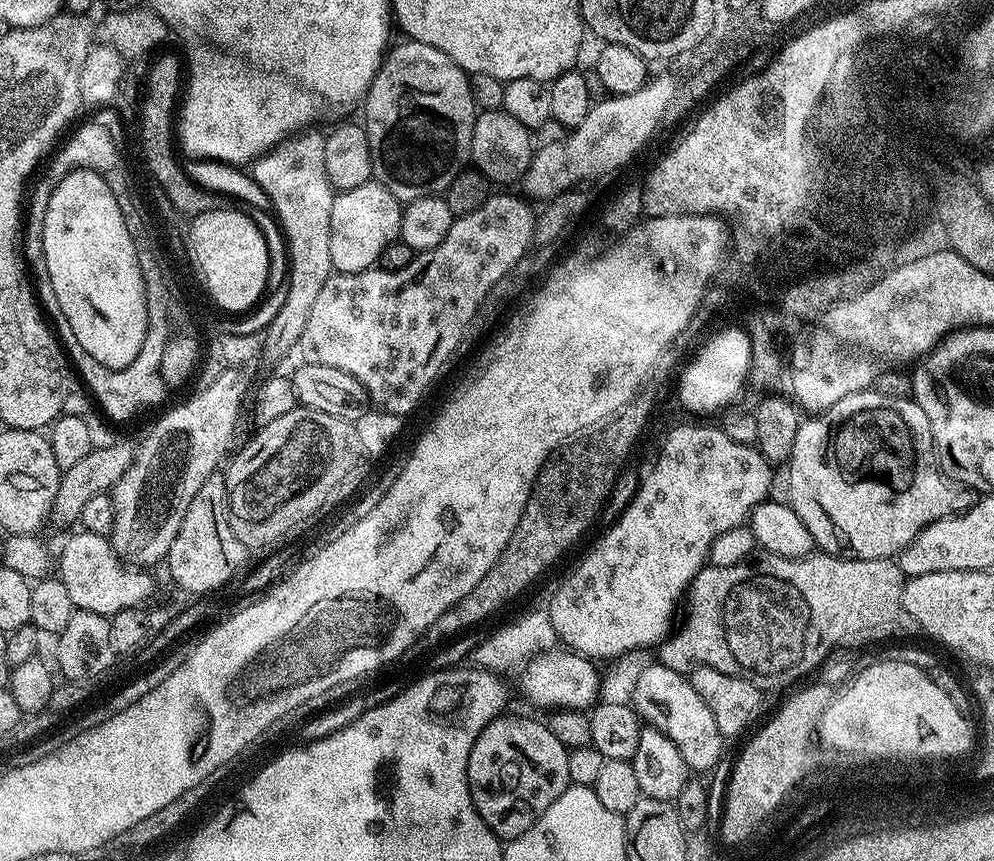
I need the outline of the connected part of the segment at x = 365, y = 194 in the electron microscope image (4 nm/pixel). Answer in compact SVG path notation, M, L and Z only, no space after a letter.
M369 182L340 192L330 210L330 258L336 272L364 272L379 261L382 250L400 235L401 201L386 186Z

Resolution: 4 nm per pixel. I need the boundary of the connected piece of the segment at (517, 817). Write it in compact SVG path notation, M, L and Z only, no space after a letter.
M501 714L484 727L470 750L468 785L478 814L482 814L486 826L490 826L495 836L504 842L518 838L518 834L534 826L534 822L550 806L550 802L554 802L568 789L570 769L566 763L567 757L568 749L562 746L562 742L558 742L558 738L554 738L554 734L550 734L547 723L540 721L539 724L528 716Z

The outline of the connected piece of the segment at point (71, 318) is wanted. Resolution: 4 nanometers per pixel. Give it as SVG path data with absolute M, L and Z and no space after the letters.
M83 166L65 171L56 181L50 202L46 202L40 237L46 270L50 270L50 286L54 286L54 294L58 298L58 306L62 306L62 314L66 314L66 322L70 322L72 338L86 354L90 354L90 358L94 358L94 362L102 362L102 366L130 366L130 362L138 356L138 350L142 350L142 342L146 338L146 294L134 242L108 181Z

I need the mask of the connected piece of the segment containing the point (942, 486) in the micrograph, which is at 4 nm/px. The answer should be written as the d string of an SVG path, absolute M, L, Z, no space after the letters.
M875 390L855 392L842 398L842 402L834 402L834 406L830 406L824 412L809 415L801 423L798 434L794 438L794 450L786 465L786 471L788 471L787 503L794 510L794 514L798 514L798 518L802 518L802 526L806 526L806 530L810 530L813 545L819 551L829 552L832 556L842 556L846 560L887 560L895 557L926 526L944 520L948 516L967 512L974 503L973 489L967 488L964 484L957 484L954 480L949 480L941 472L940 463L936 461L936 447L932 441L930 418L926 418L922 406L918 406L915 400L905 398L900 394L889 394Z

